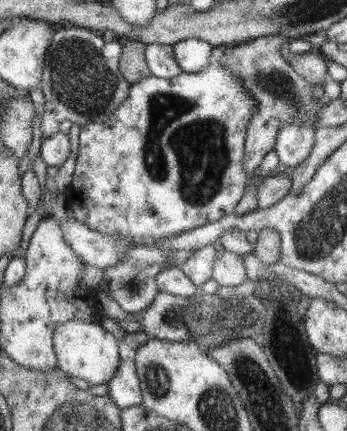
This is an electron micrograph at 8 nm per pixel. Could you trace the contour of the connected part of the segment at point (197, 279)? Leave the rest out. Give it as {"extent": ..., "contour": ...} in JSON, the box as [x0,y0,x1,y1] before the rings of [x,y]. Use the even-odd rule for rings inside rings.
{"extent":[179,244,219,287],"contour":[[[209,244],[197,249],[185,263],[179,266],[183,274],[196,287],[200,287],[203,283],[212,279],[212,270],[219,248],[218,244]]]}

